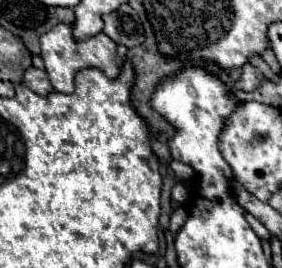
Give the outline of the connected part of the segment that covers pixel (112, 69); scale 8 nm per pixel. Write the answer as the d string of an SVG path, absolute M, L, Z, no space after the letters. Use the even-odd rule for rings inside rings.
M59 22L53 26L49 32L41 36L41 58L45 62L45 70L49 74L49 80L57 92L71 94L73 92L73 78L79 70L85 68L97 68L101 70L107 78L117 78L119 68L117 68L117 44L103 32L97 36L85 38L85 40L73 40L73 30L69 24Z

